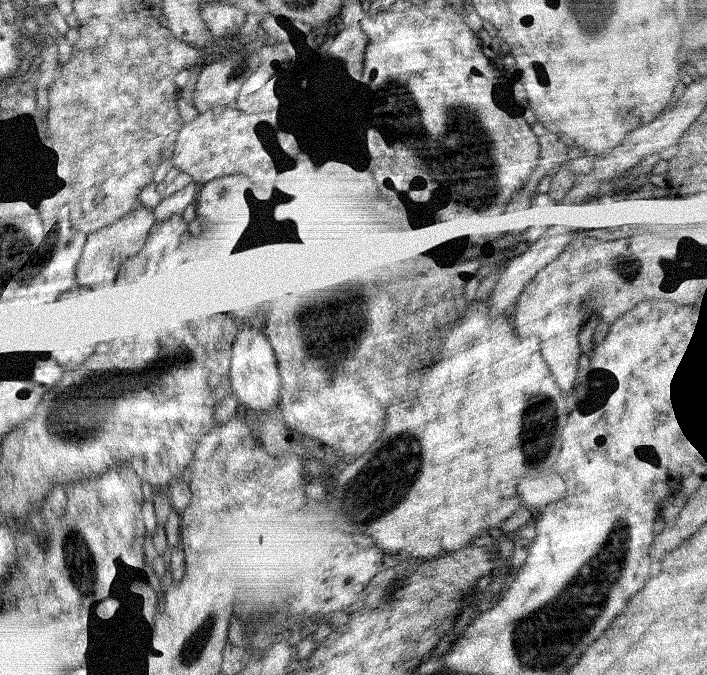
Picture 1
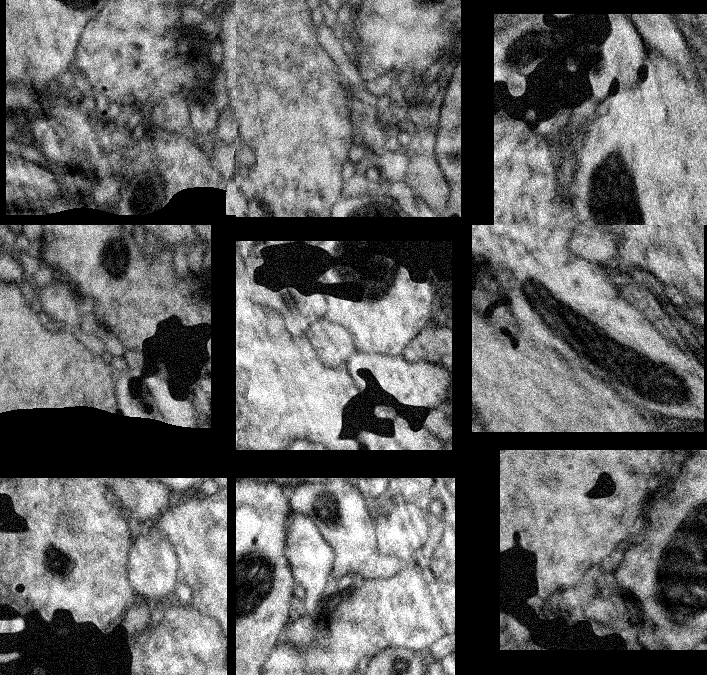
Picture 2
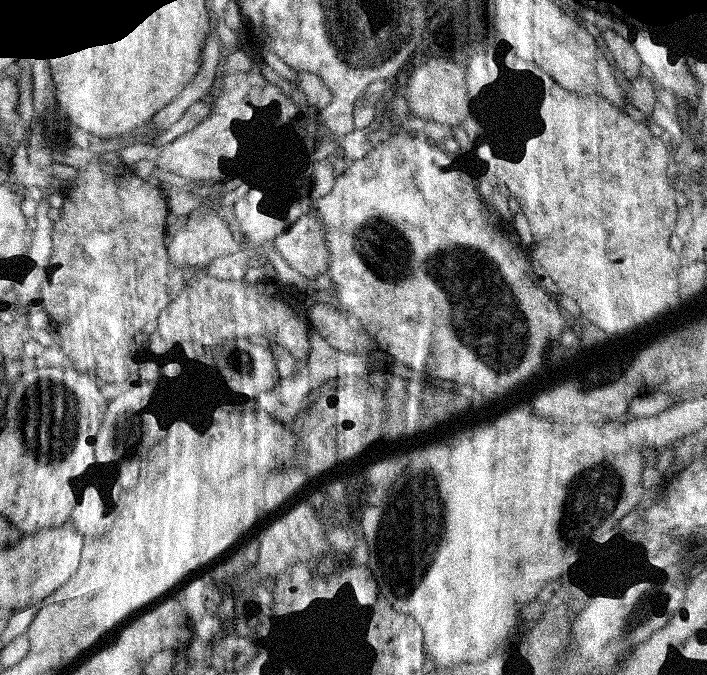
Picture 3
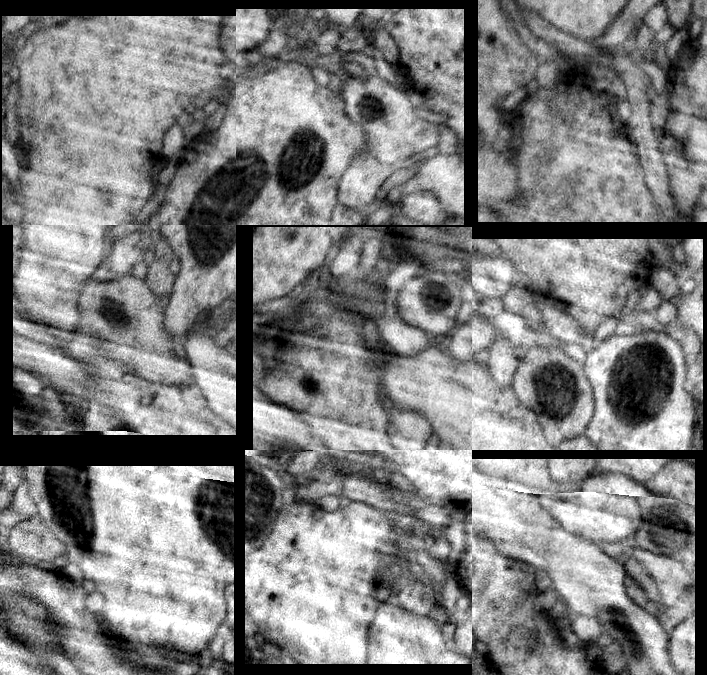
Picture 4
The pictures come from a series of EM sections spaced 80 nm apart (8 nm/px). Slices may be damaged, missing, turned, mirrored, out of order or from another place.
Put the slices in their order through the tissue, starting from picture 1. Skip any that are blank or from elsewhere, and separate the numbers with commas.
1, 2, 3, 4

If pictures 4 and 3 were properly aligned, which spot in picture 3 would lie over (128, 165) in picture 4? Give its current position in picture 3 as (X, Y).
(572, 249)

